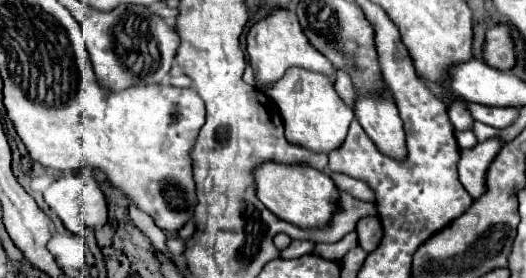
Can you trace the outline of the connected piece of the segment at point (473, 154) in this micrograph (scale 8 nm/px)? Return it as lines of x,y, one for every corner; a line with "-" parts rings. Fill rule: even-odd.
491,137
483,143
477,143
473,149
461,149
459,161
457,161
459,179
473,199
477,199
483,193
487,165
493,161
499,149
501,149
499,137

